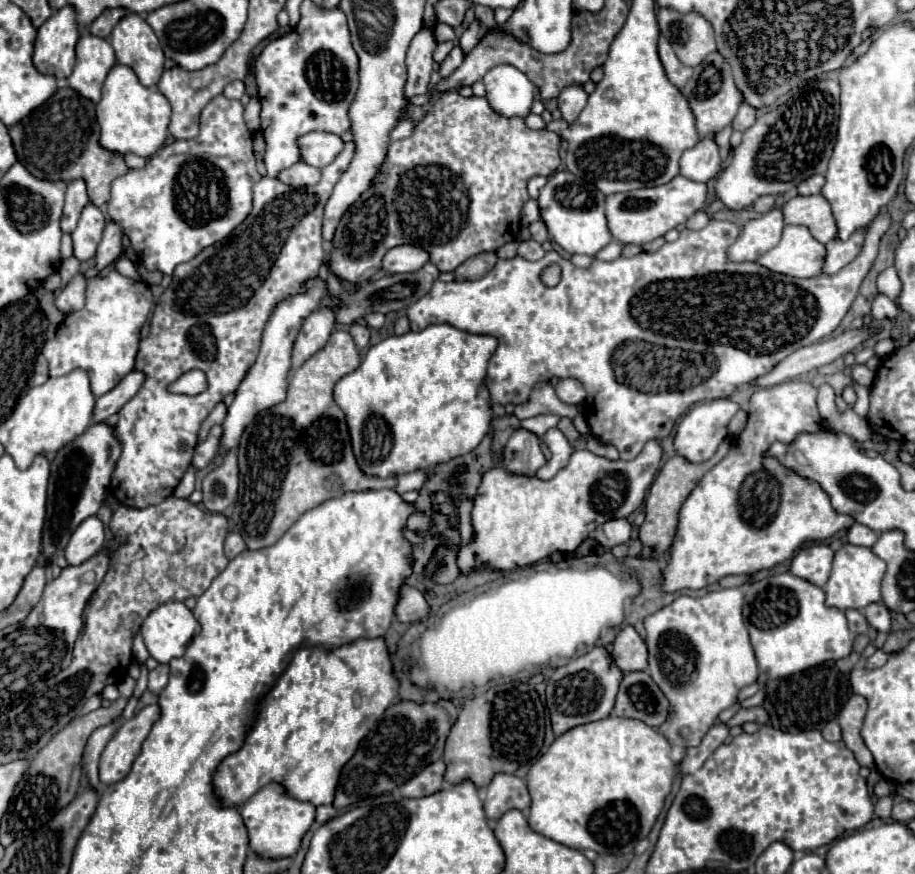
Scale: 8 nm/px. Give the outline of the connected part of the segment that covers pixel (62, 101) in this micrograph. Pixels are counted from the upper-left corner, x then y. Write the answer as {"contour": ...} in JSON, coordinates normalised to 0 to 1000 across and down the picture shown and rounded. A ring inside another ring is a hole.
{"contour":[[[69,100],[32,134],[10,145],[10,154],[16,166],[19,182],[43,205],[54,207],[80,207],[91,205],[95,209],[97,228],[110,237],[119,228],[123,205],[137,200],[141,191],[134,177],[115,173],[108,166],[108,145],[104,136],[104,118],[89,111],[84,104]]]}

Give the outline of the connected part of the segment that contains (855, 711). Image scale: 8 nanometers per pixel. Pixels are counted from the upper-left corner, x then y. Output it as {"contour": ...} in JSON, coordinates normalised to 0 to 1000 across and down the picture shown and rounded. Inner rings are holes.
{"contour":[[[932,795],[923,809],[917,816],[917,830],[921,836],[921,848],[923,852],[934,862],[934,868],[950,880],[956,880],[954,875],[954,864],[945,855],[945,848],[941,846],[941,830],[948,816],[948,802],[941,795]]]}

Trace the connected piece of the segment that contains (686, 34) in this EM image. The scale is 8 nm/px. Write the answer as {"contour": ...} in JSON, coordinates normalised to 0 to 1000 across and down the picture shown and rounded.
{"contour":[[[720,10],[718,24],[725,42],[731,42],[736,49],[744,72],[760,77],[781,58],[781,38],[768,17]]]}

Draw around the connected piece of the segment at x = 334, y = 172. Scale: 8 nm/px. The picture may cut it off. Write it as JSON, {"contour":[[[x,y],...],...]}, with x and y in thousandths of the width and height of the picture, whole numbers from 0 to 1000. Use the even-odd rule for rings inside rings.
{"contour":[[[377,164],[377,170],[368,177],[368,182],[351,196],[351,207],[342,214],[318,214],[307,209],[305,205],[287,203],[277,214],[277,241],[272,248],[244,276],[233,283],[224,283],[215,294],[207,301],[193,303],[189,310],[187,326],[178,333],[167,363],[165,363],[165,381],[152,395],[148,420],[161,429],[156,443],[150,452],[137,461],[130,470],[128,500],[134,505],[134,516],[128,527],[128,534],[121,546],[121,564],[130,576],[148,582],[158,582],[163,578],[172,578],[178,571],[187,569],[191,557],[196,555],[200,541],[209,532],[209,523],[215,509],[215,498],[222,479],[231,473],[231,468],[246,457],[246,452],[255,450],[261,438],[268,434],[272,420],[279,415],[287,374],[298,356],[298,351],[322,335],[331,335],[331,324],[342,319],[353,303],[353,273],[351,273],[351,251],[353,237],[375,200],[381,191],[384,180],[388,175],[388,164]],[[209,422],[220,422],[226,427],[228,445],[215,454],[207,452],[189,452],[183,443],[196,434],[200,427]],[[196,505],[204,507],[202,516],[196,516]]]}

